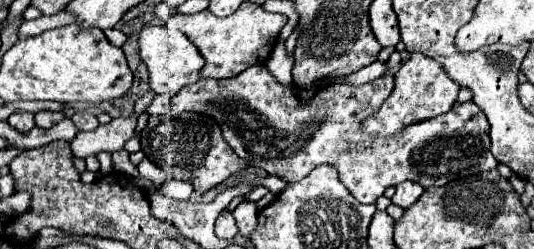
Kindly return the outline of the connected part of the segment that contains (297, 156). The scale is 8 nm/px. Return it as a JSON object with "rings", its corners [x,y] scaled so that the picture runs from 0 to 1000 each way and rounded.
{"rings":[[[476,261],[431,317],[375,317],[322,398],[315,382],[292,382],[273,430],[273,454],[296,470],[333,462],[341,446],[386,454],[412,502],[419,566],[449,639],[532,727],[558,727],[596,663],[622,663],[640,743],[674,815],[704,815],[723,751],[753,727],[820,751],[933,663],[918,614],[914,478],[888,406],[854,406],[839,454],[772,494],[727,550],[685,542],[678,486],[715,430],[734,357],[734,293],[678,349],[618,333],[614,349],[562,357],[521,333],[494,261]]]}

